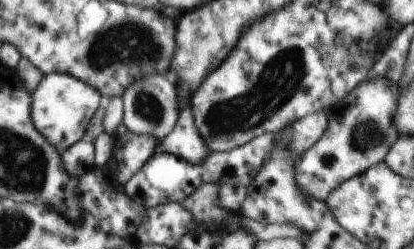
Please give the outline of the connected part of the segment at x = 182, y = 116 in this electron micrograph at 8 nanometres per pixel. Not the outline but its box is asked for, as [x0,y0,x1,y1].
[156,103,211,165]

